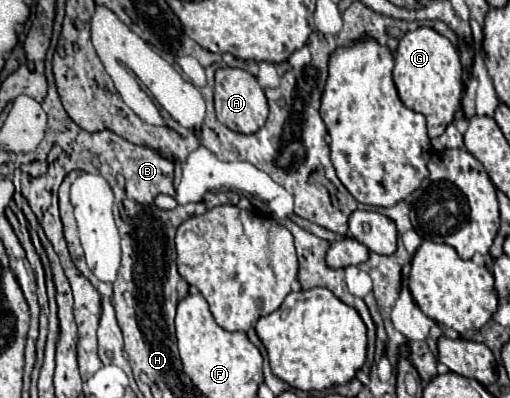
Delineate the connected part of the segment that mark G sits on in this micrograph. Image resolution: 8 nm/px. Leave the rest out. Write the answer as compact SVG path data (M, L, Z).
M418 27L400 39L394 53L394 83L402 103L426 117L430 139L444 133L444 129L452 123L456 109L460 107L460 93L464 87L462 73L464 67L456 47L434 29Z

